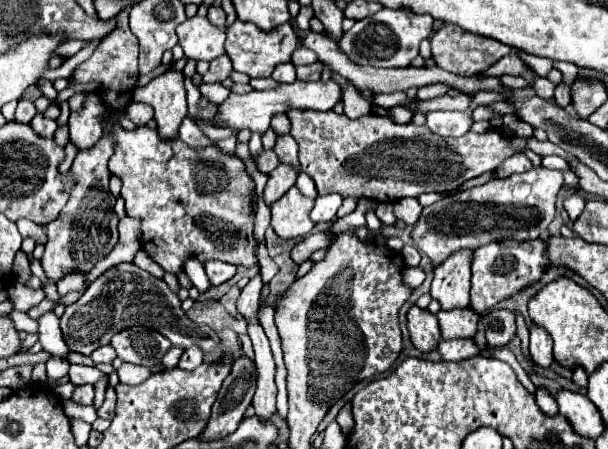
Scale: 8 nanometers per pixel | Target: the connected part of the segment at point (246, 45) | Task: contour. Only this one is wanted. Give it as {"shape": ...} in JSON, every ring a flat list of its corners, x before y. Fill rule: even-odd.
{"shape":[[237,19,233,25,227,27,225,53,231,57,235,71,247,73,249,77,271,77,275,65,287,63,297,45,299,45,297,35,289,23,283,23,283,25,279,25,267,33,267,31,261,31,253,23,245,23,245,21]]}

